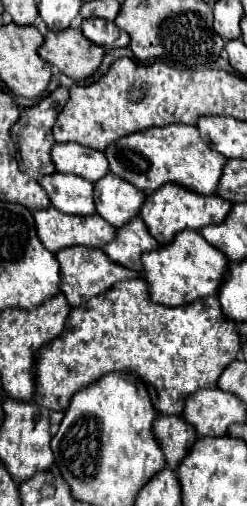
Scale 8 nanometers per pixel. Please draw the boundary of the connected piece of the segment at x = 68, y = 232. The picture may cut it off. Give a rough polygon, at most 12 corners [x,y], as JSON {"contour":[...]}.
{"contour":[[34,211],[52,253],[72,245],[104,247],[116,227],[98,215]]}

